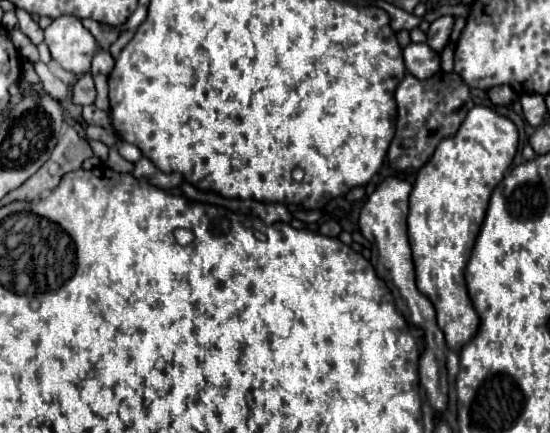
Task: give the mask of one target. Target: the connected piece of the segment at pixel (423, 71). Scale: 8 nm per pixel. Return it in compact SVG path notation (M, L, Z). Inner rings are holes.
M412 42L404 48L404 64L410 74L418 76L420 80L426 80L440 70L440 54L432 50L426 42L422 44Z

